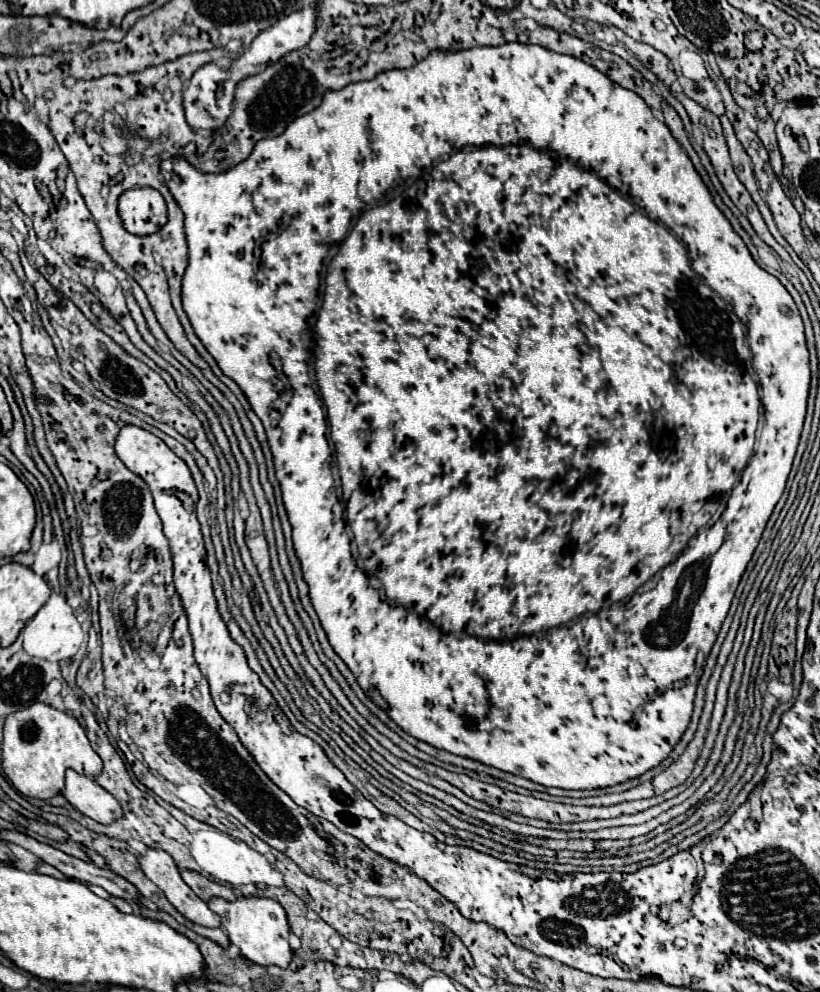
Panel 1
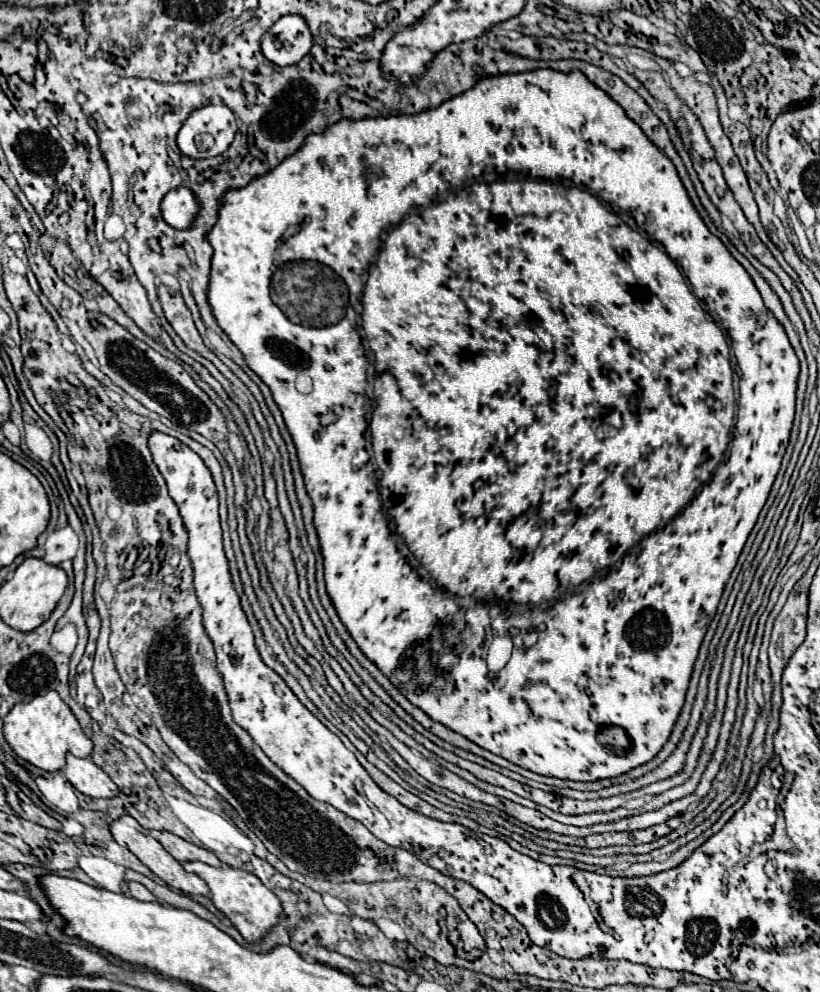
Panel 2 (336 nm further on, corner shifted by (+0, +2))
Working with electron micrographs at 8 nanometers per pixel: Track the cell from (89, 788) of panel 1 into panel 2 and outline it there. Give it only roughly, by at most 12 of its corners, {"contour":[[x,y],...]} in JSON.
{"contour":[[67,754],[63,774],[89,798],[115,798],[115,782],[91,758]]}

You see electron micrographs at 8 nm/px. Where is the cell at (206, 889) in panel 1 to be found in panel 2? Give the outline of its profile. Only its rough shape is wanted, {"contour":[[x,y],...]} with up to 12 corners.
{"contour":[[175,834],[157,840],[177,862],[205,862],[221,868],[217,856]]}

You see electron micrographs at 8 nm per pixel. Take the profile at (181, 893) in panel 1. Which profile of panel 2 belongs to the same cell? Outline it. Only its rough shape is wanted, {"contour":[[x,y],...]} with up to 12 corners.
{"contour":[[135,818],[111,822],[117,844],[167,886],[209,896],[199,876],[185,872]]}

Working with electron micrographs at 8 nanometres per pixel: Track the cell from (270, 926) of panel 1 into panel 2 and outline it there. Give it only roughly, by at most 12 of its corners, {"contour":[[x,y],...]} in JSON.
{"contour":[[203,862],[213,904],[247,942],[277,924],[281,902],[257,876]]}

